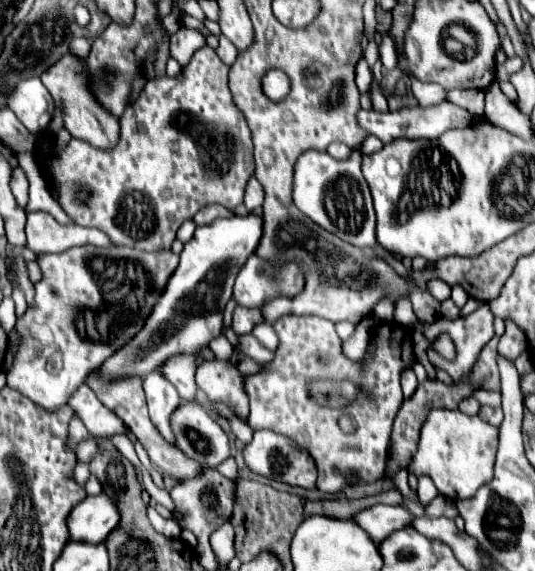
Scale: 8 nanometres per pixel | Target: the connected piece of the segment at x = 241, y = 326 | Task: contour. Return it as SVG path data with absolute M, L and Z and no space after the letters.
M236 307L234 311L234 321L232 321L232 327L238 335L244 335L244 333L250 333L254 325L262 323L262 315L258 309L246 309L246 307Z

